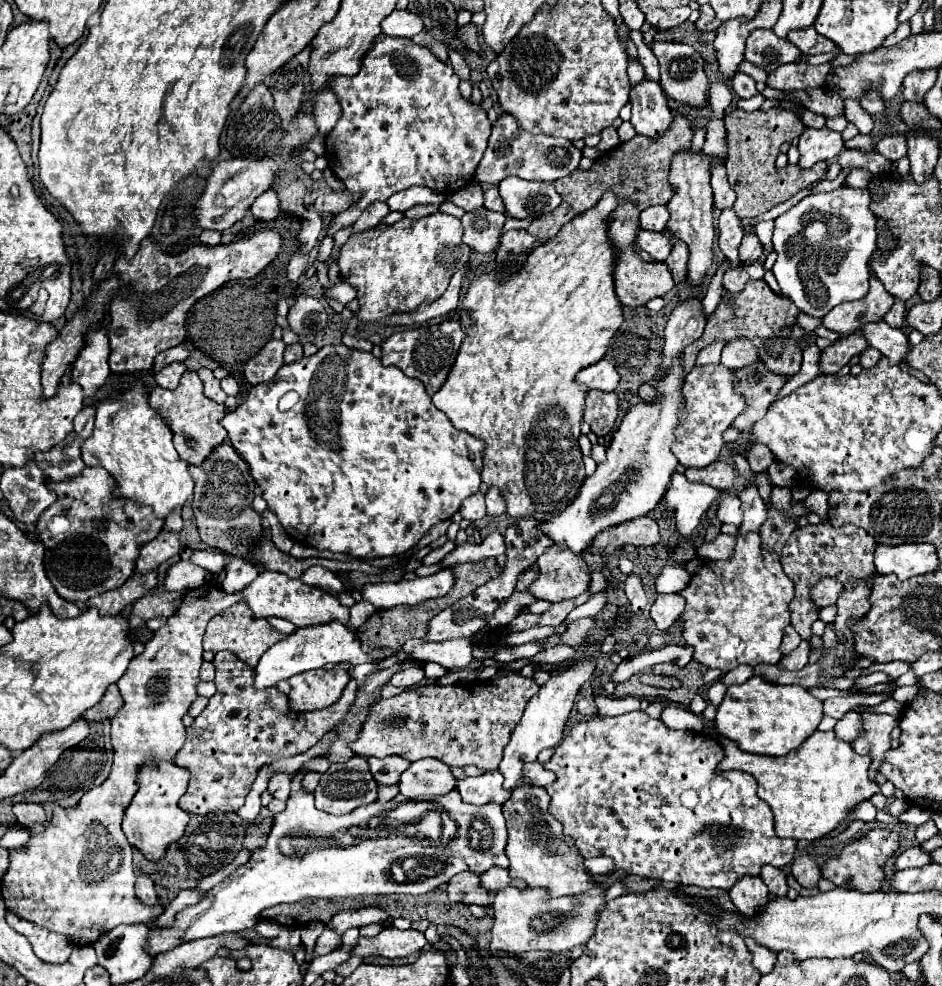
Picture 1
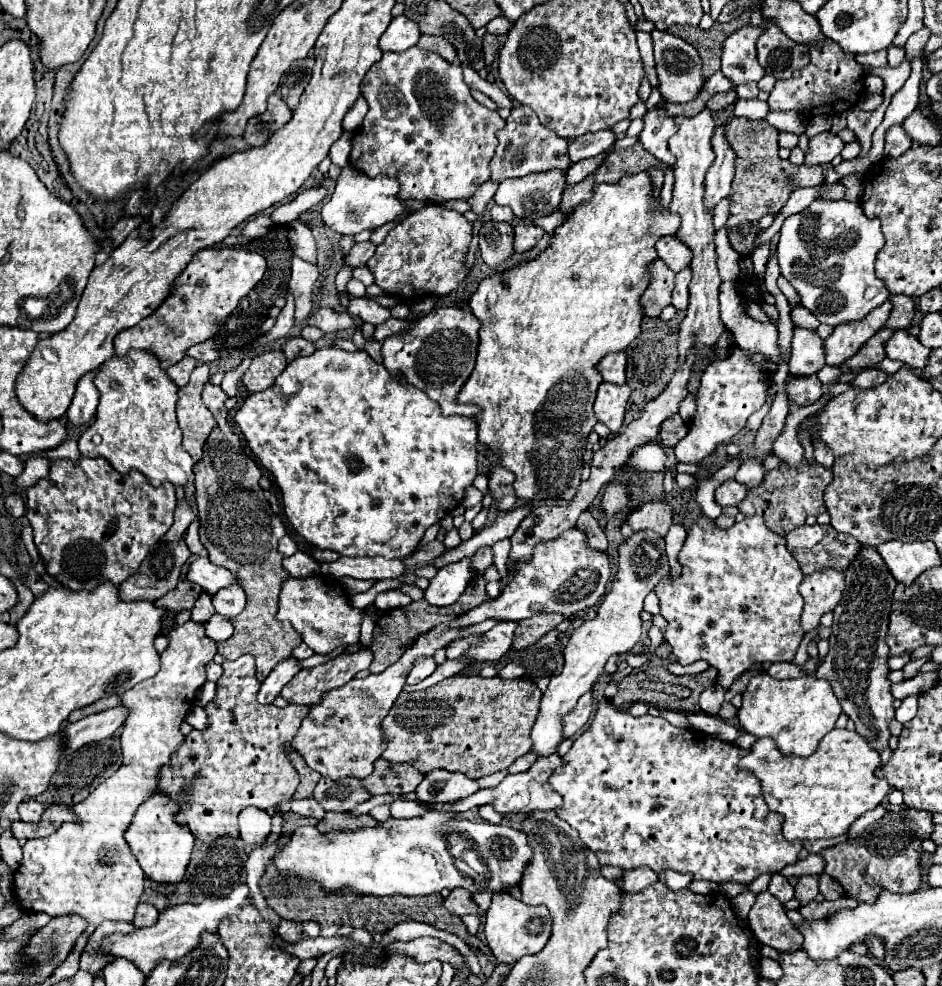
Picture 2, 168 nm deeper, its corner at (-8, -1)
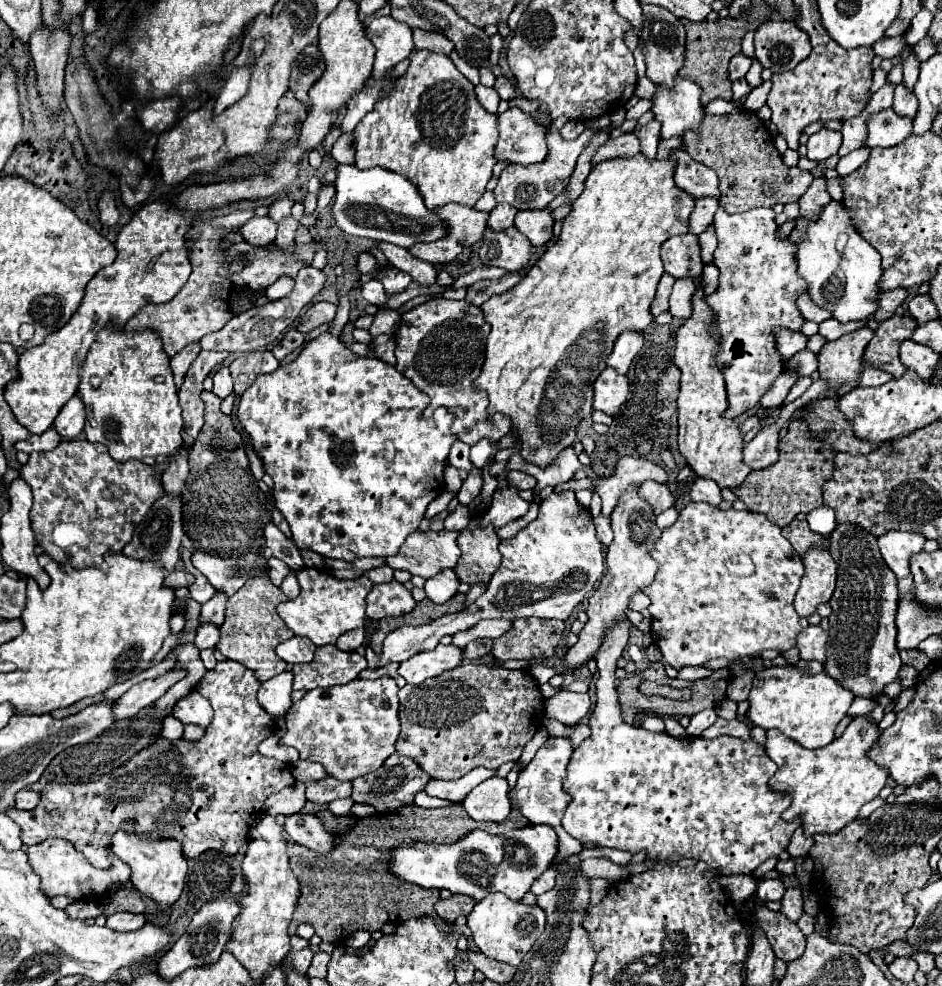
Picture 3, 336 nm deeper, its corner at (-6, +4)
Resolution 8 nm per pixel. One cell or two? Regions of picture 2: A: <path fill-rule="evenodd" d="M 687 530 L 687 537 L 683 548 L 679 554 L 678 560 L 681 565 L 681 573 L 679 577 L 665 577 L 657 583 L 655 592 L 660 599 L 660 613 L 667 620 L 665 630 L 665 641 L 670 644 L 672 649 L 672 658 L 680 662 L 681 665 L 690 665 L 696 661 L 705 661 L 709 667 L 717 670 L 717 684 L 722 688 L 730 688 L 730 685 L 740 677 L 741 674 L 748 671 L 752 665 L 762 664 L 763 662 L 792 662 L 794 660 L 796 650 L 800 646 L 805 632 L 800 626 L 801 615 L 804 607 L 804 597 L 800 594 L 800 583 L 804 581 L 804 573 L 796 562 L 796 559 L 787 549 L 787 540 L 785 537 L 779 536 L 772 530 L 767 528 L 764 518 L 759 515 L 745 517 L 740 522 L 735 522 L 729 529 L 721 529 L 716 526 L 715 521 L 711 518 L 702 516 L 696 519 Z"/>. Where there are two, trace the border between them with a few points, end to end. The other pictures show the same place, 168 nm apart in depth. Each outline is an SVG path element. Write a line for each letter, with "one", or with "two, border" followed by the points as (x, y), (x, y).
A: one

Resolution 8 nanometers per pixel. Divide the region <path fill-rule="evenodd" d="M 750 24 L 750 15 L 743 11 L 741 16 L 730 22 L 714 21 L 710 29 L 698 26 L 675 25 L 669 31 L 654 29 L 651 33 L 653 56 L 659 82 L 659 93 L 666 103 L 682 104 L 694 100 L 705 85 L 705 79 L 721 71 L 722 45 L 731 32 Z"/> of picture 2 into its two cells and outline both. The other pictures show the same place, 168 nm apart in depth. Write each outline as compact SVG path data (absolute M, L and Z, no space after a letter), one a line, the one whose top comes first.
M743 11L741 16L733 18L730 22L720 23L714 21L710 29L698 26L675 25L669 31L682 38L696 48L702 58L703 78L707 79L722 68L722 45L731 32L750 24L750 15Z
M654 29L651 33L653 56L659 82L659 93L666 103L682 104L694 100L705 85L702 73L702 58L696 48L675 36L671 31Z

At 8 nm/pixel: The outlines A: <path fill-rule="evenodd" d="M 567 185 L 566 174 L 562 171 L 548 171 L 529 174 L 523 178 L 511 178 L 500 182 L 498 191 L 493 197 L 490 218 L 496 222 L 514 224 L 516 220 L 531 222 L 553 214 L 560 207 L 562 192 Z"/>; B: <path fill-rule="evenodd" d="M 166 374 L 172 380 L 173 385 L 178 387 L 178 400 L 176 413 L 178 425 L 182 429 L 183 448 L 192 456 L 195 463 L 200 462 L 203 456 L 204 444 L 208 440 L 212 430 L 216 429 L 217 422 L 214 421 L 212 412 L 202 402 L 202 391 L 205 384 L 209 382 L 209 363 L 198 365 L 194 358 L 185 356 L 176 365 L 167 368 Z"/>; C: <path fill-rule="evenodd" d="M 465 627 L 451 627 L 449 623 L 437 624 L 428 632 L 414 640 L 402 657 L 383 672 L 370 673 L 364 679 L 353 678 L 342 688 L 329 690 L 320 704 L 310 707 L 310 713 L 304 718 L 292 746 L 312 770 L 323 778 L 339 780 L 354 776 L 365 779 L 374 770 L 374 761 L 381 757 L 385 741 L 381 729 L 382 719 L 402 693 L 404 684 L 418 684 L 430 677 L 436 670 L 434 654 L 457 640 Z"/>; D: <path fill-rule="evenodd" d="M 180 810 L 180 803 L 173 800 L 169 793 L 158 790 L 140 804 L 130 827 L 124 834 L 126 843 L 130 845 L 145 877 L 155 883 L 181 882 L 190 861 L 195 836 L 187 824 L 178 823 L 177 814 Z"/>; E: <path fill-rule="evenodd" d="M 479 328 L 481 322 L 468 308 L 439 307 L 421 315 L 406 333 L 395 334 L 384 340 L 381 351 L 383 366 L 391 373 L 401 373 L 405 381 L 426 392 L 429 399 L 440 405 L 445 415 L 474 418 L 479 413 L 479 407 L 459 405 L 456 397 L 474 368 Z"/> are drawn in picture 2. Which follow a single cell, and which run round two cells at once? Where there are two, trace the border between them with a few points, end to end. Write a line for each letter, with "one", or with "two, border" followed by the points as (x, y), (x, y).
A: two, border (494, 203), (507, 205), (516, 219)
B: two, border (199, 365), (190, 373), (187, 382), (178, 389)
C: two, border (432, 658), (419, 658), (409, 669), (405, 680), (406, 683)
D: one
E: one

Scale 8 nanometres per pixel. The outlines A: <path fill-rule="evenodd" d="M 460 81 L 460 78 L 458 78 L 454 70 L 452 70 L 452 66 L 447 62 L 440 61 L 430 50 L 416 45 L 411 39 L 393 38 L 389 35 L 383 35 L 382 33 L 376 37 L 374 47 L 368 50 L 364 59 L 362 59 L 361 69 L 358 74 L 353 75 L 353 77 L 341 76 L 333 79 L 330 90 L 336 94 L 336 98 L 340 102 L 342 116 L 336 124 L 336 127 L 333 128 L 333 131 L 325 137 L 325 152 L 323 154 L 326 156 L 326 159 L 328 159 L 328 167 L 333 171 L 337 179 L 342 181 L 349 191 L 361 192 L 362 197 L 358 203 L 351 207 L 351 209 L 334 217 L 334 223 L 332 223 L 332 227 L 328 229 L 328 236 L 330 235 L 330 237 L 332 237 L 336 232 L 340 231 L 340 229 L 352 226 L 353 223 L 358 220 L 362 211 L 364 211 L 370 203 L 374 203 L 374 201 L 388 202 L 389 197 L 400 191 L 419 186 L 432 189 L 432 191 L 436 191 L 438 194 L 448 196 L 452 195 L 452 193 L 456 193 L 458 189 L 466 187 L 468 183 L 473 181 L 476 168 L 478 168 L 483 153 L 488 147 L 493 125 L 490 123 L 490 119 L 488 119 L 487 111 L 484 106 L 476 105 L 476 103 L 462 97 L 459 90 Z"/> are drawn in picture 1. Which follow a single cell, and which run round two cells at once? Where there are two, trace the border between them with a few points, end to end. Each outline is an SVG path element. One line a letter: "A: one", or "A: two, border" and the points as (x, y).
A: one

